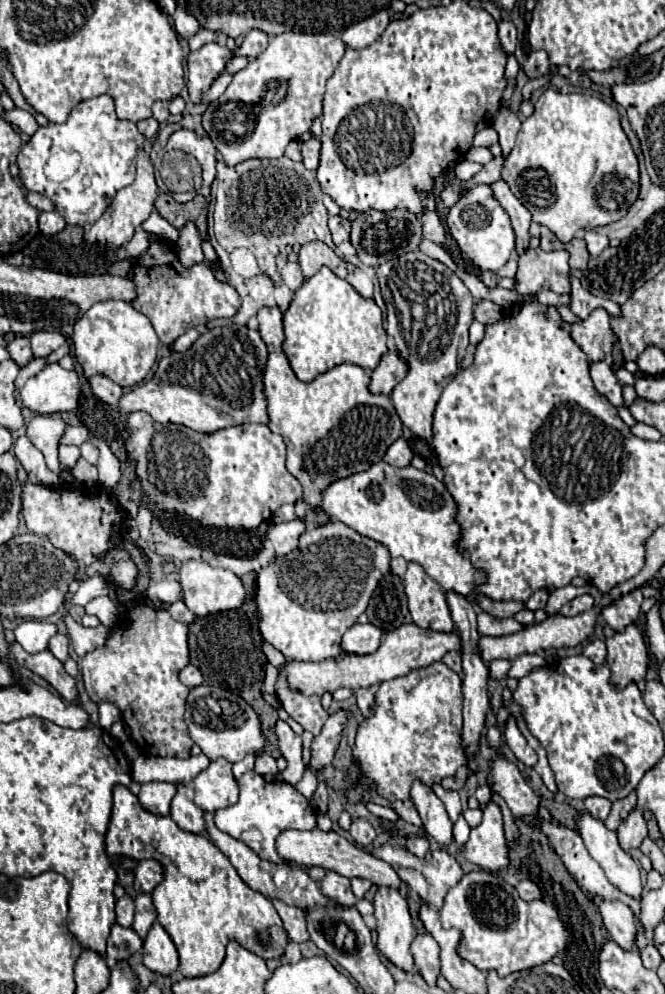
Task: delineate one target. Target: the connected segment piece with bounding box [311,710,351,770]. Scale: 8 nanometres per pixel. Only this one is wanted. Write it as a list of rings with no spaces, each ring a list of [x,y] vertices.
[[[339,710],[337,714],[329,716],[321,734],[313,738],[313,746],[311,746],[311,768],[313,770],[321,770],[331,764],[333,754],[335,754],[339,740],[341,740],[343,724],[347,722],[349,716],[351,714],[347,710]]]

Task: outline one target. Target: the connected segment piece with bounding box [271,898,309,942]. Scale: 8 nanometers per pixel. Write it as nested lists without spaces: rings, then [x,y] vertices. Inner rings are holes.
[[[277,898],[271,900],[277,914],[281,916],[283,920],[283,928],[289,936],[289,940],[295,940],[295,942],[305,942],[309,940],[309,934],[307,934],[307,924],[305,924],[305,916],[303,916],[303,910],[297,908],[297,906],[289,906]]]

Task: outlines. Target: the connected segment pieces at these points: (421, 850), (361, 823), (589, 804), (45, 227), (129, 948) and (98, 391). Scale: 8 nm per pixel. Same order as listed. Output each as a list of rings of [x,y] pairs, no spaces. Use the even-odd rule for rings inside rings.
[[[409,836],[405,848],[415,856],[425,856],[429,852],[429,840],[425,836]]]
[[[355,818],[355,820],[351,822],[349,832],[351,832],[353,840],[355,840],[359,846],[363,846],[363,848],[371,846],[371,842],[375,840],[375,828],[373,828],[367,820],[363,820],[363,818]]]
[[[589,796],[589,798],[585,798],[585,810],[595,818],[605,820],[611,812],[611,802],[605,798],[599,798],[599,796]]]
[[[41,212],[39,214],[39,230],[43,234],[57,234],[65,228],[65,218],[59,212]]]
[[[113,924],[111,936],[107,940],[107,958],[109,960],[115,960],[115,962],[129,960],[141,948],[143,948],[143,942],[131,928],[123,928],[119,924]]]
[[[93,376],[89,378],[89,384],[93,394],[109,406],[117,406],[117,400],[123,396],[123,388],[105,376]]]

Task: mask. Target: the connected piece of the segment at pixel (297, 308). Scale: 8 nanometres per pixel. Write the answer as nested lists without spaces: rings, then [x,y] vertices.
[[[321,268],[295,292],[295,298],[283,314],[283,328],[283,352],[289,358],[295,376],[303,382],[311,382],[319,374],[345,362],[373,370],[387,352],[379,306],[373,300],[359,296],[347,280],[337,278],[329,268]]]

